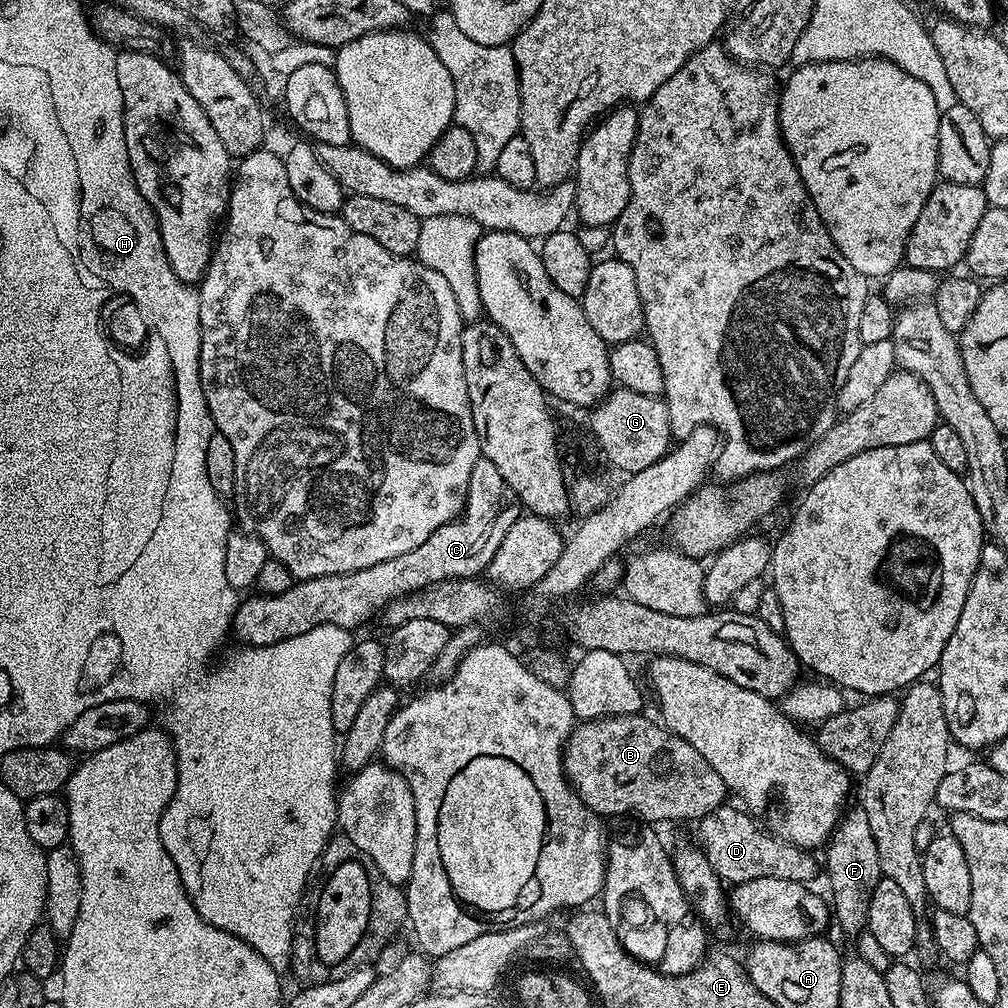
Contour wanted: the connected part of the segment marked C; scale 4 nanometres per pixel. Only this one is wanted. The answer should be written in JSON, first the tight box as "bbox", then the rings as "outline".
{"bbox":[230,458,521,648],"outline":[[[481,458],[478,462],[474,462],[474,470],[470,474],[468,501],[464,503],[462,515],[452,523],[444,524],[438,530],[434,530],[434,534],[430,534],[430,538],[426,538],[422,546],[414,550],[406,550],[406,554],[398,554],[398,558],[386,558],[386,562],[378,562],[378,566],[366,566],[366,570],[297,580],[288,590],[273,596],[253,594],[254,596],[249,600],[241,602],[240,609],[235,609],[230,629],[231,635],[233,637],[236,635],[241,640],[239,643],[244,646],[271,648],[272,645],[286,638],[298,638],[323,624],[356,630],[359,624],[364,624],[367,620],[375,621],[380,611],[390,602],[394,602],[394,598],[402,598],[406,594],[417,592],[426,586],[434,586],[438,582],[479,577],[494,558],[498,546],[502,546],[502,538],[506,538],[506,530],[510,530],[510,526],[514,526],[514,522],[521,515],[520,499],[516,497],[514,490],[510,490],[510,486],[506,486],[506,478],[498,474],[494,462]]]}

